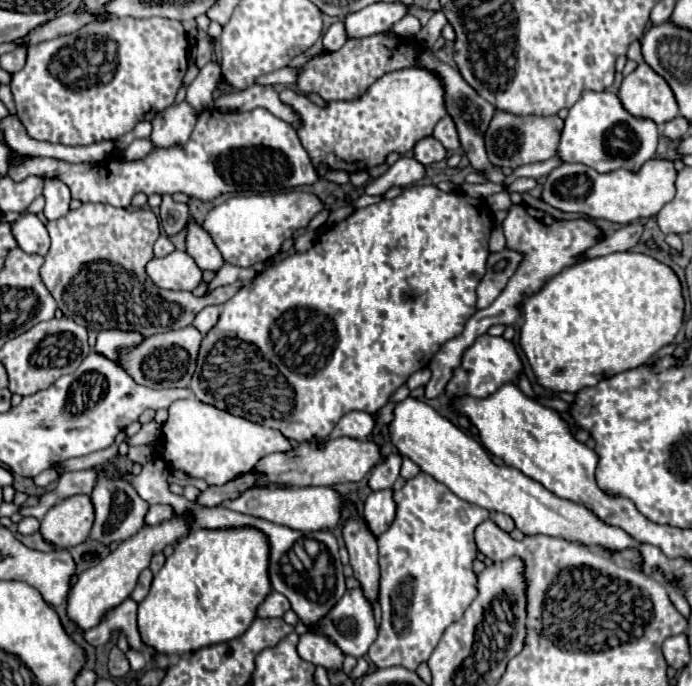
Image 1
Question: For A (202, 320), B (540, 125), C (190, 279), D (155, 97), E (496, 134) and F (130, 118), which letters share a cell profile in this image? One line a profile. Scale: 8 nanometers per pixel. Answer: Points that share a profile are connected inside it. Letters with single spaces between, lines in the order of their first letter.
A
B E
C
D F

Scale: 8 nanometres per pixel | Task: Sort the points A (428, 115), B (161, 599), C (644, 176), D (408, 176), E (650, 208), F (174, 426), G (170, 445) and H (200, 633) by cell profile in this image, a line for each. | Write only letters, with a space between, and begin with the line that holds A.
A
B H
C E
D
F G

